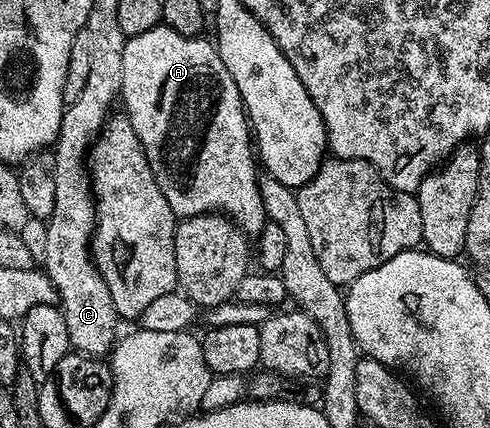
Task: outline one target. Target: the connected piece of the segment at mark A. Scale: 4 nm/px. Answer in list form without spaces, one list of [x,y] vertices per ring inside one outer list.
[[[163,23],[150,31],[142,31],[142,35],[127,38],[122,55],[122,105],[128,108],[126,116],[150,163],[150,171],[177,218],[200,217],[204,213],[227,215],[237,229],[248,235],[259,235],[264,230],[266,214],[248,114],[215,44],[204,40],[203,36],[178,35],[178,31]]]

